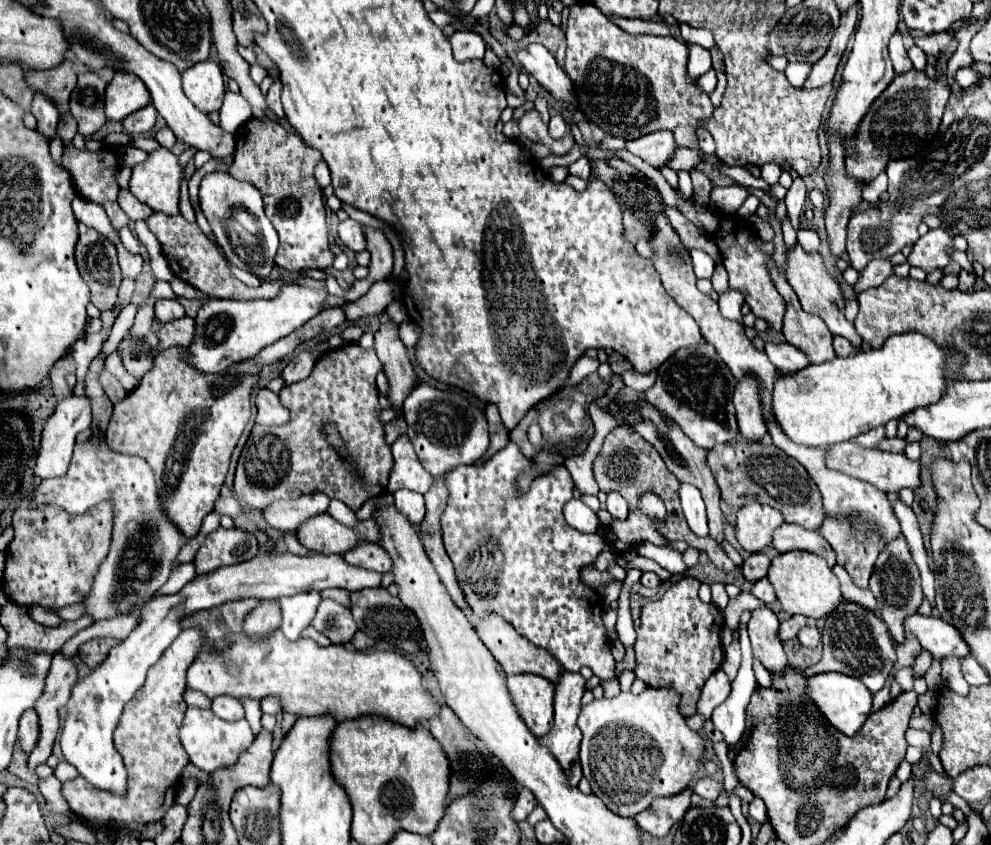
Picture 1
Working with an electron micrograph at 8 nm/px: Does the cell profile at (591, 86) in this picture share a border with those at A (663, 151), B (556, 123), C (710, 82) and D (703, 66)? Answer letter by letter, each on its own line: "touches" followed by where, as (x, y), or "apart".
A: touches (656, 131)
B: apart
C: touches (702, 90)
D: touches (687, 62)

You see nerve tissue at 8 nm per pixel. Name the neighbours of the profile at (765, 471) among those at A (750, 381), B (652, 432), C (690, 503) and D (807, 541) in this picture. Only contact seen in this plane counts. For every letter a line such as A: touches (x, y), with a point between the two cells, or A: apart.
A: touches (749, 440)
B: touches (713, 475)
C: apart
D: touches (801, 526)

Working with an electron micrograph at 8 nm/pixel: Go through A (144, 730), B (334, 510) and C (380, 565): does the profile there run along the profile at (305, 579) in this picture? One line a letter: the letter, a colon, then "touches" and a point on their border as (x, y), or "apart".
A: touches (115, 728)
B: apart
C: touches (361, 567)

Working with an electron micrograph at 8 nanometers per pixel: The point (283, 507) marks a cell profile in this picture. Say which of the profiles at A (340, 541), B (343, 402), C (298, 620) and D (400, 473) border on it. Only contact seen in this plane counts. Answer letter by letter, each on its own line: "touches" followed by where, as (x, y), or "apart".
A: touches (307, 518)
B: touches (296, 497)
C: apart
D: apart

